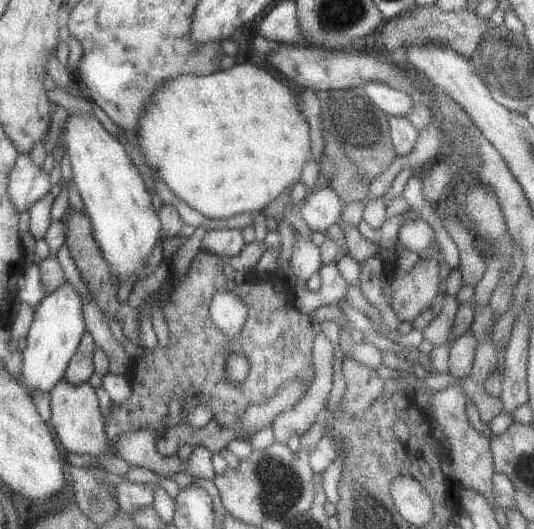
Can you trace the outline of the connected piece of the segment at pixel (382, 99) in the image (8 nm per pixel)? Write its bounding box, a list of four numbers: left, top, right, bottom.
[361,81,413,117]

